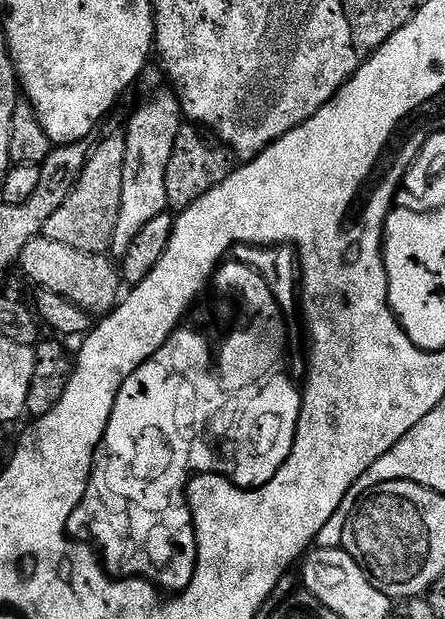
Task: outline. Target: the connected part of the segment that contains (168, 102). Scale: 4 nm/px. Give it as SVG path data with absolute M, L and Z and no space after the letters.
M169 87L158 88L130 116L130 125L124 129L126 153L124 154L124 182L120 194L120 218L112 234L108 252L111 257L120 258L128 254L128 246L136 234L168 208L168 158L172 158L176 138L184 123L182 105Z

